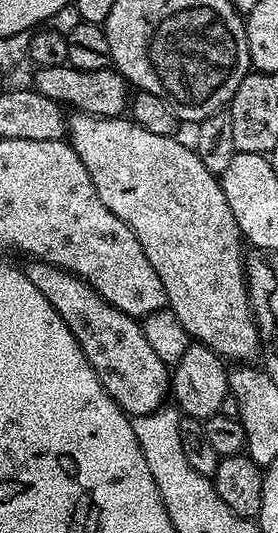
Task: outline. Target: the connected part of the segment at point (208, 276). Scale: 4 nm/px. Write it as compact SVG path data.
M74 113L68 119L68 142L74 151L84 161L84 169L88 169L88 177L92 177L92 185L96 185L96 193L100 193L100 201L136 233L140 241L140 249L144 249L144 254L148 256L148 261L152 261L152 269L160 277L160 285L164 285L164 293L168 309L180 317L180 325L190 334L191 340L203 343L208 349L212 349L216 354L221 355L226 361L250 361L254 354L259 354L260 340L258 338L258 323L254 320L254 308L250 306L250 290L246 287L246 264L242 247L244 240L240 229L236 225L236 217L232 217L232 209L228 209L228 197L224 197L219 176L204 166L204 161L200 161L197 150L193 146L185 147L174 135L161 135L160 133L148 133L140 125L136 125L129 117L119 117L117 119L101 119L98 115L84 115Z

